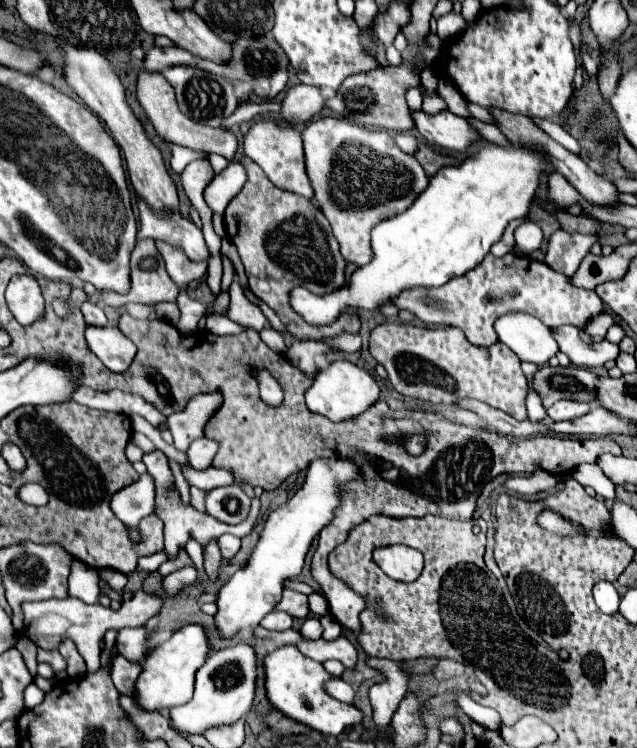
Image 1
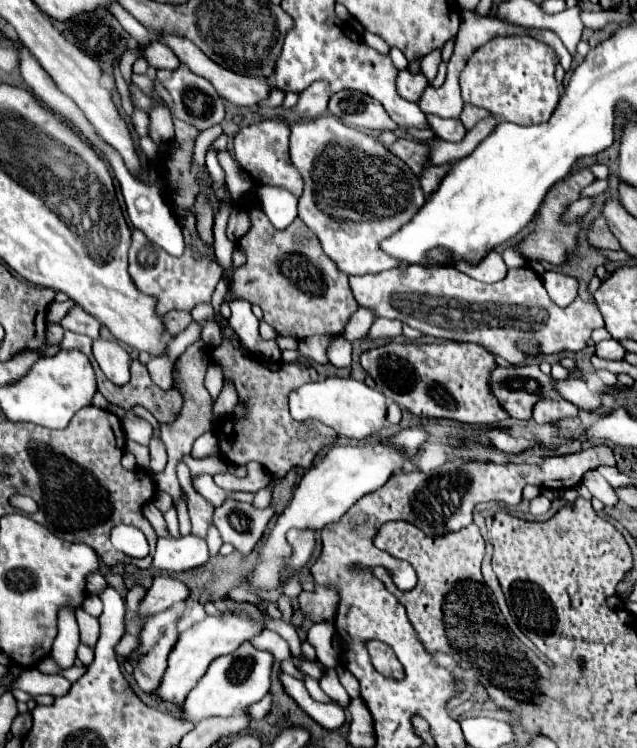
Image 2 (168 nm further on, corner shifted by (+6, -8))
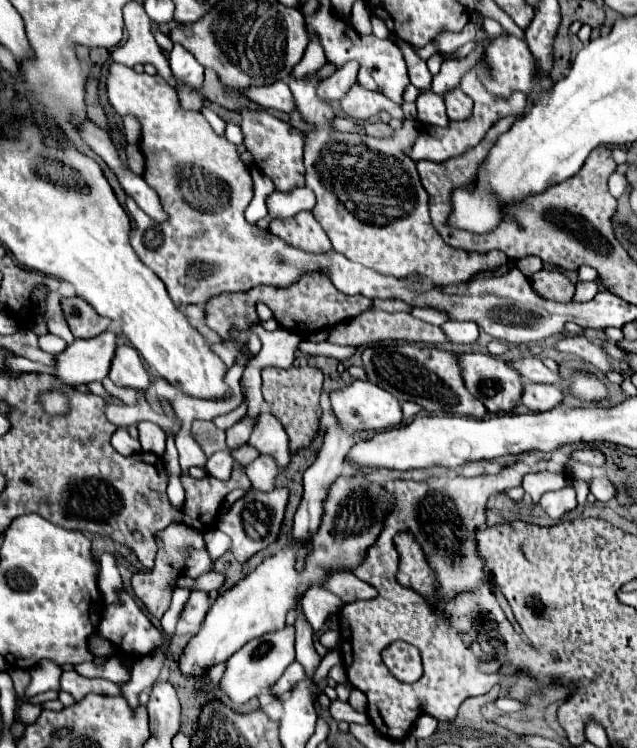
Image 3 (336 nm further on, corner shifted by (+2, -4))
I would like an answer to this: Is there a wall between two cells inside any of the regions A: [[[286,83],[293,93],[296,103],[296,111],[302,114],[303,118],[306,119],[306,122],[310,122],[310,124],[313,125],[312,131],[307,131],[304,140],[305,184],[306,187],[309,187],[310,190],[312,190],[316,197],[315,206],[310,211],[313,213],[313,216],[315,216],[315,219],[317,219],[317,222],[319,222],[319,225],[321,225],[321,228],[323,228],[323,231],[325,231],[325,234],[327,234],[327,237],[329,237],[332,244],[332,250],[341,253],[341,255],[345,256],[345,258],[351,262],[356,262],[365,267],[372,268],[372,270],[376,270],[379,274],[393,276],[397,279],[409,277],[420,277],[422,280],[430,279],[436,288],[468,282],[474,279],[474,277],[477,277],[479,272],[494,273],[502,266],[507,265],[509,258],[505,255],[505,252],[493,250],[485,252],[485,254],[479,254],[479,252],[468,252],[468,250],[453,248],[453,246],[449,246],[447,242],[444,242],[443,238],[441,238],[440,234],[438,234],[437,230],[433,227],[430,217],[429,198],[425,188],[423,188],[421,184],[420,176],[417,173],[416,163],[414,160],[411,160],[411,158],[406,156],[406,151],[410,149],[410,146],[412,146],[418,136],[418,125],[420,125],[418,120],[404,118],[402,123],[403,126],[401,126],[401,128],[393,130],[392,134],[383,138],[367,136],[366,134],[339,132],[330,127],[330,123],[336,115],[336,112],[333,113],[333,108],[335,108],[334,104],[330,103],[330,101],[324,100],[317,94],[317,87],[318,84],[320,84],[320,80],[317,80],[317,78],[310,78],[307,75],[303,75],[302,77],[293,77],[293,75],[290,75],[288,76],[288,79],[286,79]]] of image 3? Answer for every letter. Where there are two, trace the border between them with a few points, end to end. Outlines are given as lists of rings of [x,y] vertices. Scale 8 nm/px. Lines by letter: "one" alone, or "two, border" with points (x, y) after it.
A: one

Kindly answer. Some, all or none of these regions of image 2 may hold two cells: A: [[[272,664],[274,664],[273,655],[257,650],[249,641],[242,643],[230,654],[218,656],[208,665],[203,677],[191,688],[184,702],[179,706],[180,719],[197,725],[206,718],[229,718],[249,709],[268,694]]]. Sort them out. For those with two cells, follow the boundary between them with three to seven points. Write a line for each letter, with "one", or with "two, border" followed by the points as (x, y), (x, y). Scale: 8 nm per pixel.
A: one

